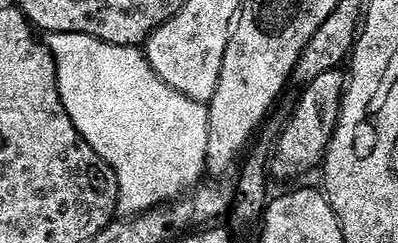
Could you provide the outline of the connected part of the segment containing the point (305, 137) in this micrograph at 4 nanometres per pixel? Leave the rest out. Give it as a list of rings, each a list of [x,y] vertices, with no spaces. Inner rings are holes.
[[[339,69],[322,72],[318,80],[309,82],[303,87],[304,95],[296,106],[296,115],[293,116],[292,122],[290,118],[286,126],[287,133],[300,134],[300,147],[296,150],[294,143],[285,144],[284,162],[271,163],[270,170],[273,175],[292,174],[295,170],[308,170],[311,166],[321,165],[332,133],[336,131],[336,125],[340,119],[340,103],[344,101],[346,78],[343,73],[341,75],[340,73]],[[316,122],[320,122],[320,126]]]

